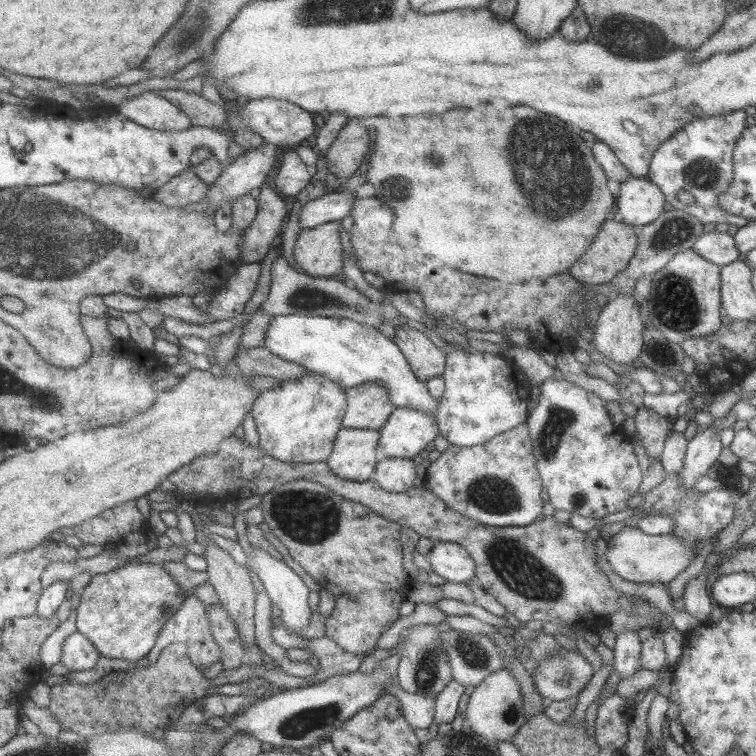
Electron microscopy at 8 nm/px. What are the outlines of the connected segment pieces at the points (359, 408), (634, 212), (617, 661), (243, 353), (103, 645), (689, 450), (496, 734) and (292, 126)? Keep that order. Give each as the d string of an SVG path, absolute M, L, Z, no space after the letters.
M367 383L345 392L349 401L345 428L381 430L393 414L391 395L381 384Z
M646 176L643 178L629 177L620 182L617 194L616 217L626 225L639 227L653 222L665 206L665 197Z
M626 631L615 635L615 643L612 648L612 665L615 674L618 674L620 680L633 676L642 668L640 663L640 644L637 633Z
M266 347L241 348L236 361L242 373L249 377L273 377L280 381L291 381L315 374L295 362L288 362L271 353Z
M130 562L105 574L96 574L81 598L74 601L78 631L93 641L102 656L135 662L145 659L157 644L164 626L189 596L162 565Z
M712 423L705 430L699 429L691 440L686 442L683 467L678 472L678 482L684 488L694 488L695 482L709 470L723 448L717 427Z
M503 666L495 672L489 673L479 684L474 686L465 709L465 722L473 733L485 737L495 744L496 741L508 741L521 723L526 721L522 705L522 694L515 677Z
M273 98L244 101L245 108L241 108L238 114L229 114L231 127L236 131L241 126L250 126L257 134L260 134L267 143L274 145L301 144L307 138L315 134L314 114L284 99Z

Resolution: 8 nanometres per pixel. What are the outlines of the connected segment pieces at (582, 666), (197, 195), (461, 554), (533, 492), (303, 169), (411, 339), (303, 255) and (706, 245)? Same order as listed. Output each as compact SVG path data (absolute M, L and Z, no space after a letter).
M560 647L559 655L551 655L541 662L530 660L528 664L536 691L551 701L560 701L586 690L594 673L577 651Z
M184 170L167 185L155 192L155 198L170 207L184 207L201 202L208 196L210 183L206 183L194 170Z
M436 541L426 558L431 572L447 582L465 583L475 579L474 560L457 543Z
M526 423L471 447L447 446L426 468L425 488L450 508L482 525L525 526L542 514L542 484Z
M297 151L285 153L282 165L274 178L275 188L281 195L297 196L311 182L313 170L299 158Z
M402 323L394 327L394 332L393 343L403 352L417 379L426 382L444 374L443 352L429 342L425 333L418 332Z
M333 221L301 230L294 256L305 273L316 277L332 277L343 272L343 252L341 223Z
M715 230L701 233L695 239L691 249L701 258L718 267L742 259L736 249L734 238L728 233L720 233Z

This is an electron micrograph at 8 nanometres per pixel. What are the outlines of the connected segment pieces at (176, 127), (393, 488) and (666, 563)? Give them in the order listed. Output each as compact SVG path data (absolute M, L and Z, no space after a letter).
M155 91L135 95L116 109L150 129L179 131L194 125L193 119L185 111Z
M381 457L375 479L389 492L401 493L416 485L415 464L407 458Z
M625 526L606 542L605 558L617 576L632 583L664 583L673 580L693 560L693 545L678 539L673 533L649 536L634 526Z

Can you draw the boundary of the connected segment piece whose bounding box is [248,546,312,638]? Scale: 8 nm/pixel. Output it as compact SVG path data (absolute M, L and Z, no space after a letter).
M253 546L253 550L248 554L249 562L248 567L250 570L254 570L257 576L263 580L263 585L267 589L267 593L272 598L274 604L281 610L281 618L284 620L285 626L287 626L288 632L302 638L304 628L312 620L312 606L310 605L309 586L301 580L301 576L285 564L283 559L277 558L272 554L266 552L266 550Z

